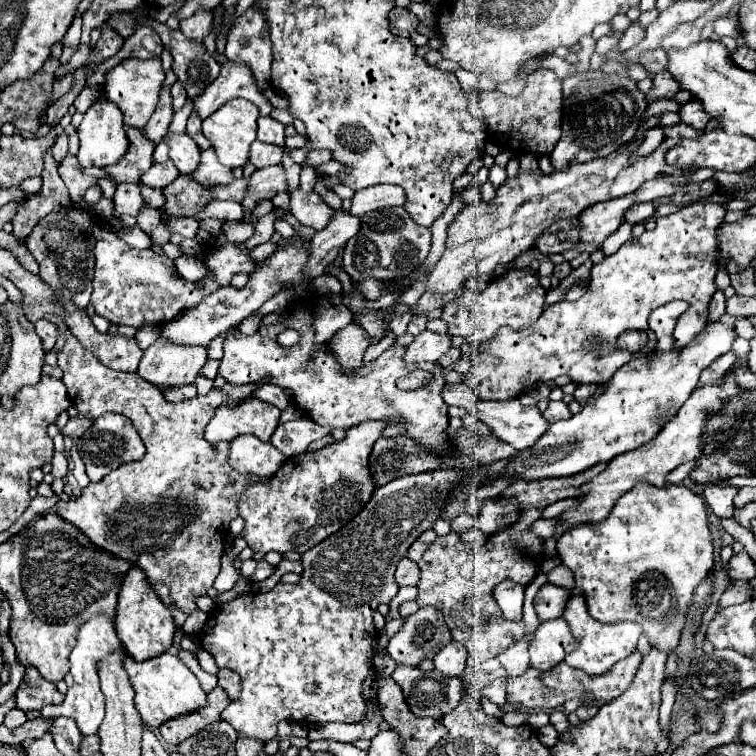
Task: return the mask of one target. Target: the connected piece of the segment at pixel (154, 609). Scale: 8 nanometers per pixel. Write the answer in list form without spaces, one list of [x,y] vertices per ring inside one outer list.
[[[133,566],[127,572],[127,576],[121,584],[121,592],[119,592],[119,598],[117,598],[115,628],[117,628],[119,640],[125,644],[127,654],[133,660],[139,660],[139,662],[167,652],[171,642],[173,642],[173,634],[175,634],[173,616],[163,606],[163,602],[157,598],[157,594],[151,590],[143,570],[137,568],[137,566]]]

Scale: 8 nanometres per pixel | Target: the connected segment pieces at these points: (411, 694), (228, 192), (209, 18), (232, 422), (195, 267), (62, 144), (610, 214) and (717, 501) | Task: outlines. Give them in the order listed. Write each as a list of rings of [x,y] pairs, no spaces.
[[[397,666],[391,678],[401,688],[409,710],[415,716],[441,718],[459,704],[461,680],[445,678],[437,670],[423,672],[419,668]]]
[[[233,180],[225,186],[213,186],[213,200],[235,200],[241,202],[247,194],[247,180]]]
[[[199,8],[191,18],[185,18],[185,20],[181,20],[179,24],[179,30],[187,36],[187,38],[191,38],[191,40],[195,40],[195,42],[203,42],[203,38],[213,30],[213,14],[211,14],[211,10],[209,8]]]
[[[257,398],[245,400],[237,406],[221,406],[207,424],[205,440],[209,442],[231,442],[237,436],[251,434],[267,442],[279,424],[281,410],[265,404]]]
[[[182,255],[175,260],[178,272],[189,281],[198,281],[210,275],[209,269],[195,256]]]
[[[59,134],[59,136],[57,136],[51,154],[53,154],[55,162],[61,162],[61,160],[67,156],[67,136],[65,136],[65,134]]]
[[[637,192],[629,196],[621,196],[617,200],[609,200],[605,204],[593,204],[593,208],[585,208],[581,212],[581,240],[601,244],[607,236],[611,236],[623,222],[623,214],[629,206],[633,206]]]
[[[711,484],[703,490],[703,498],[709,504],[709,508],[719,516],[719,518],[733,518],[733,498],[737,496],[737,488],[731,486],[719,486]]]

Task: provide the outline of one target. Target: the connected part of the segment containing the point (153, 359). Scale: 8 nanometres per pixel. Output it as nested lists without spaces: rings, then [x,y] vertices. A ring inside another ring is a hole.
[[[159,336],[143,354],[137,374],[153,386],[193,384],[207,362],[207,346],[173,344]]]

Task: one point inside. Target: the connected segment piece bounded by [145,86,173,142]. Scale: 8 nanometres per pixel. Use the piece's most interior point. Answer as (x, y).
(158, 123)

